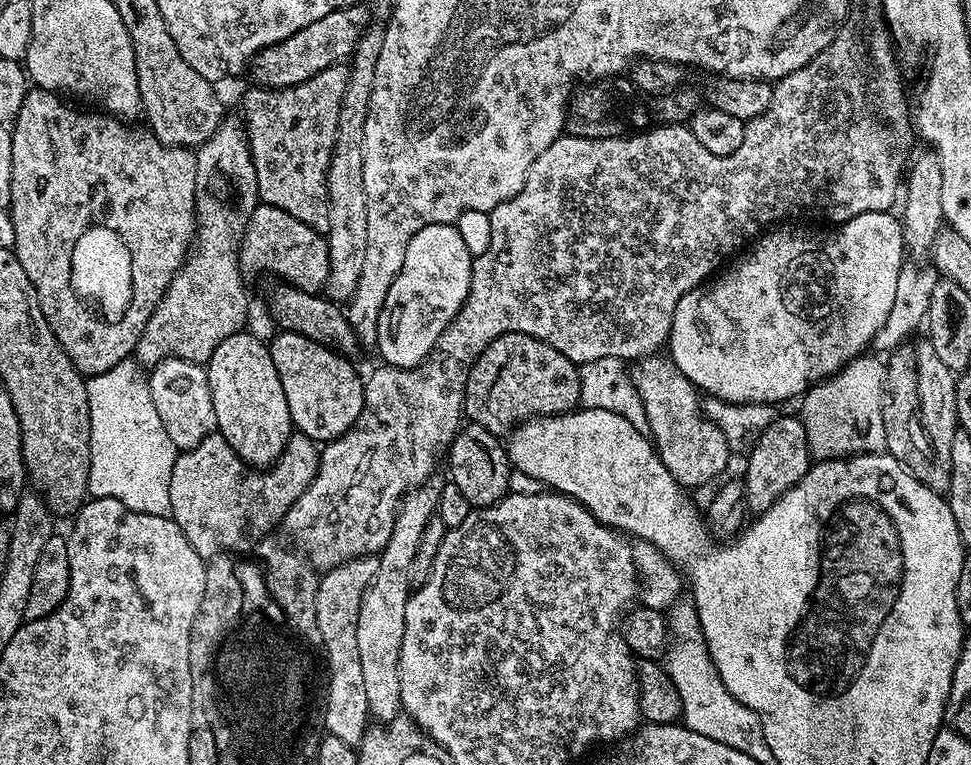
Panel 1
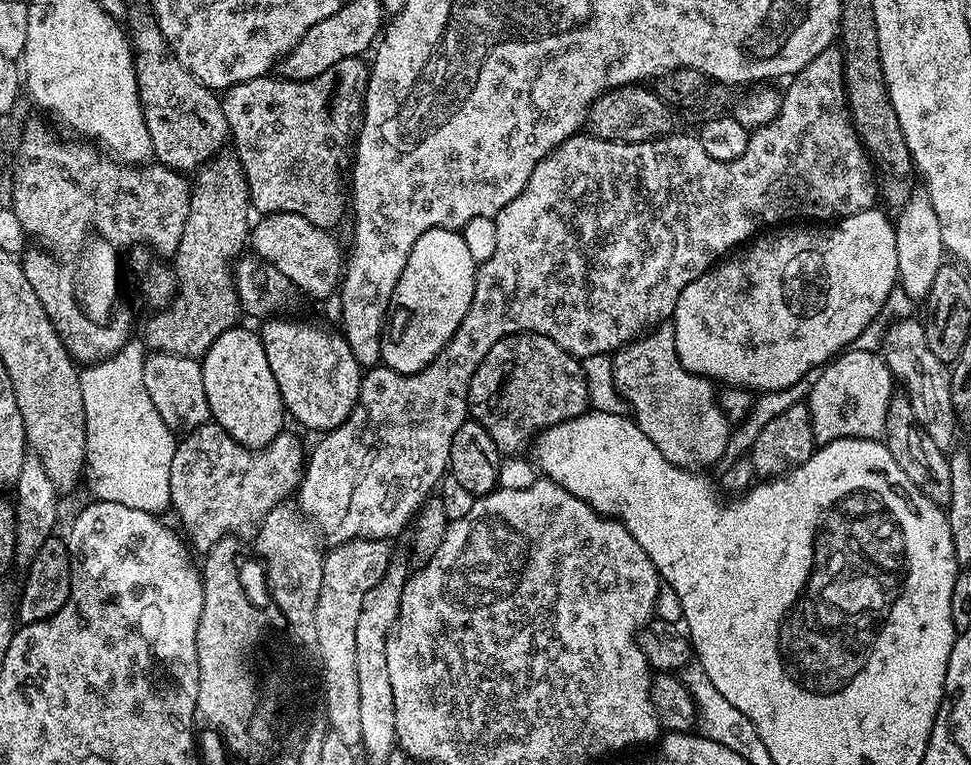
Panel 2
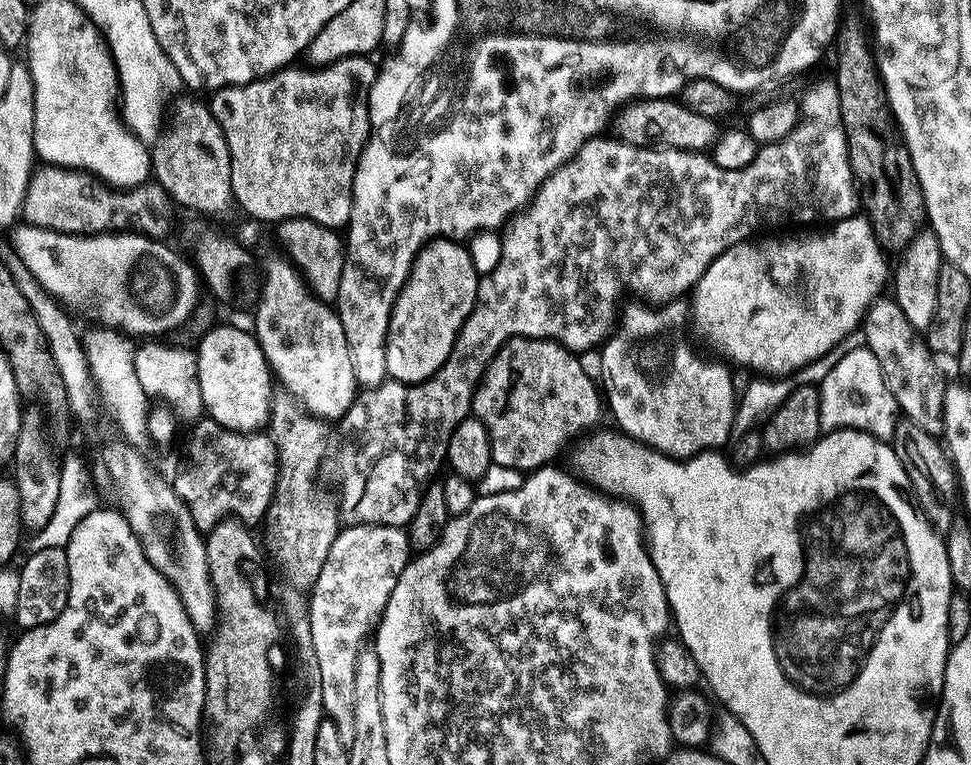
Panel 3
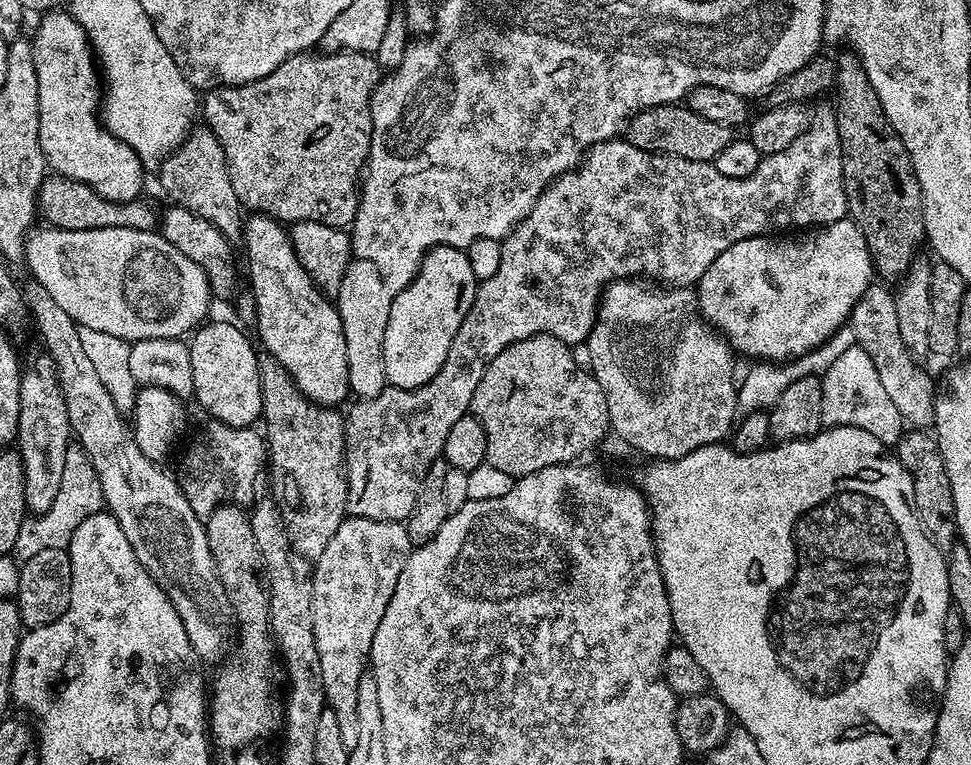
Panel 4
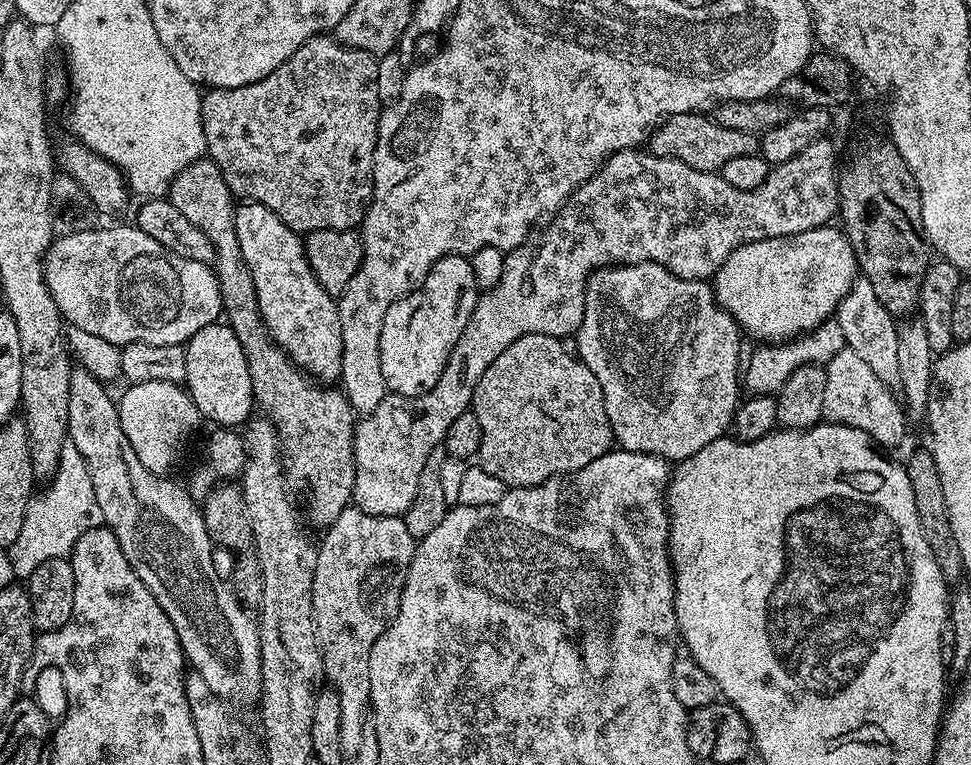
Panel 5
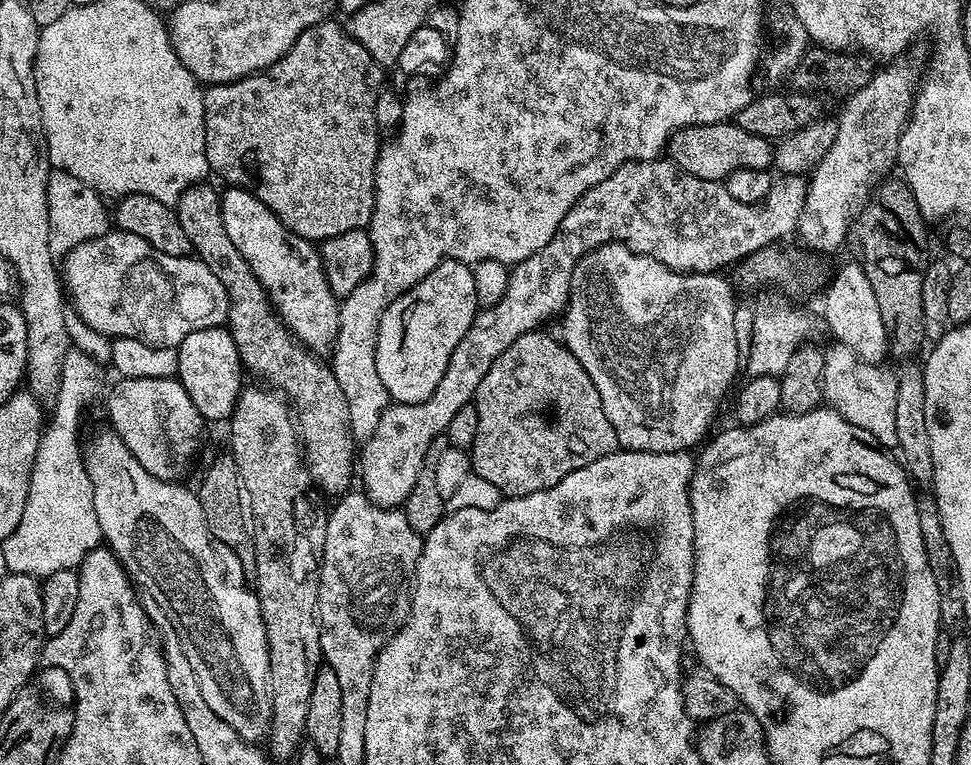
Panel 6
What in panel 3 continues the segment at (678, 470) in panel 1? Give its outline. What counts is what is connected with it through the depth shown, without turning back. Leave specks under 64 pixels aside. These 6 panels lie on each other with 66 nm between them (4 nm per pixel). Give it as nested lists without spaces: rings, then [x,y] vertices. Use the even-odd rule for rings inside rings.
[[[683,299],[663,306],[639,307],[630,308],[625,314],[623,311],[618,327],[599,349],[601,374],[598,380],[607,411],[609,408],[616,419],[615,427],[663,456],[687,458],[699,452],[723,449],[723,444],[729,443],[738,401],[731,385],[732,372],[712,360],[696,356],[688,345],[686,329],[690,324],[690,308]]]

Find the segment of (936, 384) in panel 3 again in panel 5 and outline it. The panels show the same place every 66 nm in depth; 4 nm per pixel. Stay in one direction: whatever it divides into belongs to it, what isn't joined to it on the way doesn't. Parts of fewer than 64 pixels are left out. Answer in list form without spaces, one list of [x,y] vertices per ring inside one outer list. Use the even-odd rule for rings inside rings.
[[[862,274],[857,275],[852,283],[852,289],[842,298],[840,307],[834,313],[835,320],[845,335],[845,342],[882,382],[889,386],[896,386],[900,383],[898,372],[898,324],[892,315],[878,302],[878,294],[874,294],[874,286]]]

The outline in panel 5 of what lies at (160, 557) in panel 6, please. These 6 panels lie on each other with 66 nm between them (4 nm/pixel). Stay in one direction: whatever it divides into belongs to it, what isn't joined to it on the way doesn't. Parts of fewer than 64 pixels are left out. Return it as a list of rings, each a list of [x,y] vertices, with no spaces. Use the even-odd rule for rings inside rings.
[[[83,366],[73,367],[70,374],[70,410],[68,411],[68,440],[78,450],[78,454],[82,454],[82,458],[86,462],[86,470],[90,470],[90,482],[94,482],[94,498],[98,498],[98,506],[100,507],[101,521],[114,534],[114,538],[118,538],[118,546],[122,546],[122,554],[126,554],[126,562],[130,562],[130,566],[138,574],[138,578],[142,578],[142,582],[150,590],[150,594],[154,594],[154,598],[158,602],[158,606],[162,606],[164,613],[170,618],[170,622],[174,626],[174,630],[180,639],[180,645],[184,651],[184,659],[190,665],[191,671],[202,674],[206,686],[210,686],[210,690],[214,690],[216,697],[222,701],[232,704],[252,704],[259,705],[262,695],[260,687],[262,686],[262,670],[260,669],[260,630],[257,621],[254,619],[247,607],[240,603],[235,592],[226,583],[222,577],[216,573],[216,560],[212,557],[214,545],[212,539],[208,537],[208,531],[204,525],[203,511],[198,507],[197,501],[194,500],[188,492],[187,487],[183,483],[175,484],[174,481],[168,480],[167,475],[159,472],[151,472],[146,470],[146,466],[142,466],[142,462],[138,462],[138,454],[134,454],[134,446],[130,446],[130,438],[126,438],[126,433],[122,431],[122,422],[120,421],[120,409],[114,396],[107,392],[105,381],[99,380],[94,374],[90,374]]]

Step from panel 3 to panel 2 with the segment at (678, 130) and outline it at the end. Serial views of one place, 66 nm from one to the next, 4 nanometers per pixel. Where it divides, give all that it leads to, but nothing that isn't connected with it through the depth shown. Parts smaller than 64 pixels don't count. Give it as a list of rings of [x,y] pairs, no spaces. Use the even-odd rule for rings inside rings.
[[[639,83],[627,84],[621,88],[612,88],[592,103],[588,110],[586,132],[610,142],[637,144],[647,140],[658,140],[673,131],[673,109],[651,87]]]

